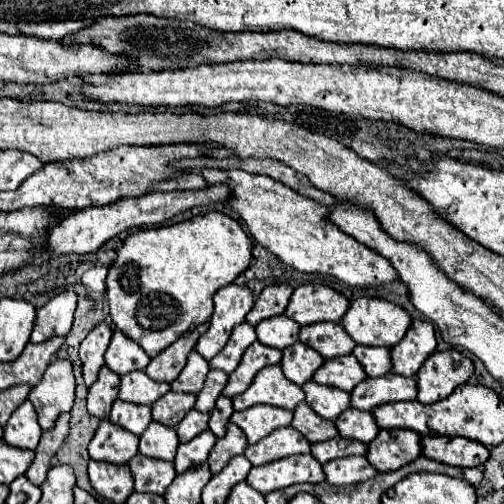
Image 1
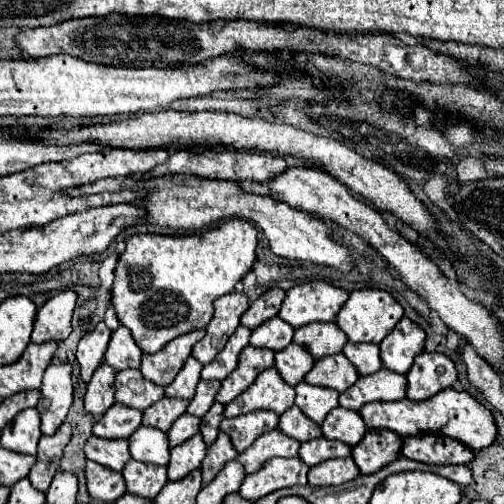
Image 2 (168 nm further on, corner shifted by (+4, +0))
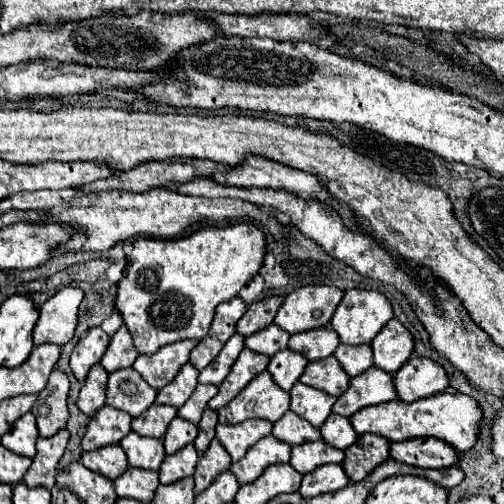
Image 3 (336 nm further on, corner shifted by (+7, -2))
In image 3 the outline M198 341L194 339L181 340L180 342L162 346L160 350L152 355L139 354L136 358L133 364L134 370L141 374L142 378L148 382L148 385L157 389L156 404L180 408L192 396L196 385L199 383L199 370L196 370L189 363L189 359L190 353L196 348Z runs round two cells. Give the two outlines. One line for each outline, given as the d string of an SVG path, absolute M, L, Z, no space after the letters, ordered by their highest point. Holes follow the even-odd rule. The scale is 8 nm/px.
M187 339L162 346L152 355L139 356L134 361L134 370L141 374L148 385L157 390L164 388L177 376L180 368L189 363L190 353L199 340Z
M190 363L180 368L177 376L164 388L157 390L155 403L159 405L170 405L175 408L182 407L188 398L192 396L196 385L198 385L199 370Z

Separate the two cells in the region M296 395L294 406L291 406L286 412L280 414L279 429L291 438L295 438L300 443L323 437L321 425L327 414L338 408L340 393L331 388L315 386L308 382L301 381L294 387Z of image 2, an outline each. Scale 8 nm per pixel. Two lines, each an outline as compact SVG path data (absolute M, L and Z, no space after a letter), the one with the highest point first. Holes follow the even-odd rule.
M301 381L294 389L296 392L294 405L316 424L322 425L327 414L339 406L340 393L331 388Z
M296 405L280 414L278 427L281 432L300 443L323 437L321 425L308 419Z

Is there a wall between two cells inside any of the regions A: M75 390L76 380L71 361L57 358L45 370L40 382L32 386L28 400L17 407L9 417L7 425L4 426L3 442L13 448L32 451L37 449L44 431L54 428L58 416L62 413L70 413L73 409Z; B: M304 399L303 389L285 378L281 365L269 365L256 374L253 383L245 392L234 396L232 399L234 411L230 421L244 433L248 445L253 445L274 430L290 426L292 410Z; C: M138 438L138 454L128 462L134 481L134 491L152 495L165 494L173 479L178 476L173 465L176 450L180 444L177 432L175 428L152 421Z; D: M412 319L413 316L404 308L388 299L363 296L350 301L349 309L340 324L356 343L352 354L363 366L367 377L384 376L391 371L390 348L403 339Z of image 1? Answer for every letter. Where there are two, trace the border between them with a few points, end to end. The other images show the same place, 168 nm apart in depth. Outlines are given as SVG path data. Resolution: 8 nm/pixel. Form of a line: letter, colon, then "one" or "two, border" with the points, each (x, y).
A: two, border (29, 399), (36, 413), (37, 422), (43, 431)
B: two, border (234, 411), (259, 403), (270, 404), (291, 411)
C: two, border (138, 453), (156, 459), (172, 461)
D: two, border (356, 345), (382, 345), (389, 349)

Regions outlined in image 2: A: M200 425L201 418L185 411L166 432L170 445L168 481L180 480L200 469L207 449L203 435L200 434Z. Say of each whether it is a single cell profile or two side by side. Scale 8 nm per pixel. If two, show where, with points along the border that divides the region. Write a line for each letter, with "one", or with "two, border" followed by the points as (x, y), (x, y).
A: two, border (199, 433), (195, 433), (181, 443), (170, 447)

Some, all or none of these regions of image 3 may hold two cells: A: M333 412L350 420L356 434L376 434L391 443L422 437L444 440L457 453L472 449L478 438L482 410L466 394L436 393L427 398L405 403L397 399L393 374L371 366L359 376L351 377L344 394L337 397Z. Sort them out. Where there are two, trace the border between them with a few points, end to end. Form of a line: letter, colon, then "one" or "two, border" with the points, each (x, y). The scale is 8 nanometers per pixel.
A: two, border (396, 399), (361, 407), (348, 418)

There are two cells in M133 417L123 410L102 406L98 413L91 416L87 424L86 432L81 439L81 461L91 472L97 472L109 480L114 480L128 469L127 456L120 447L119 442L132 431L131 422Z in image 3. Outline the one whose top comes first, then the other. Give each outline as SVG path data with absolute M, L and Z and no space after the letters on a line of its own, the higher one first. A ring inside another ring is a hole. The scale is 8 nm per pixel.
M102 406L98 413L91 416L86 432L81 439L81 453L87 453L97 448L119 444L122 438L132 431L133 417L123 410Z
M110 444L110 446L81 453L81 461L91 472L97 472L112 481L129 467L127 456L119 444Z

